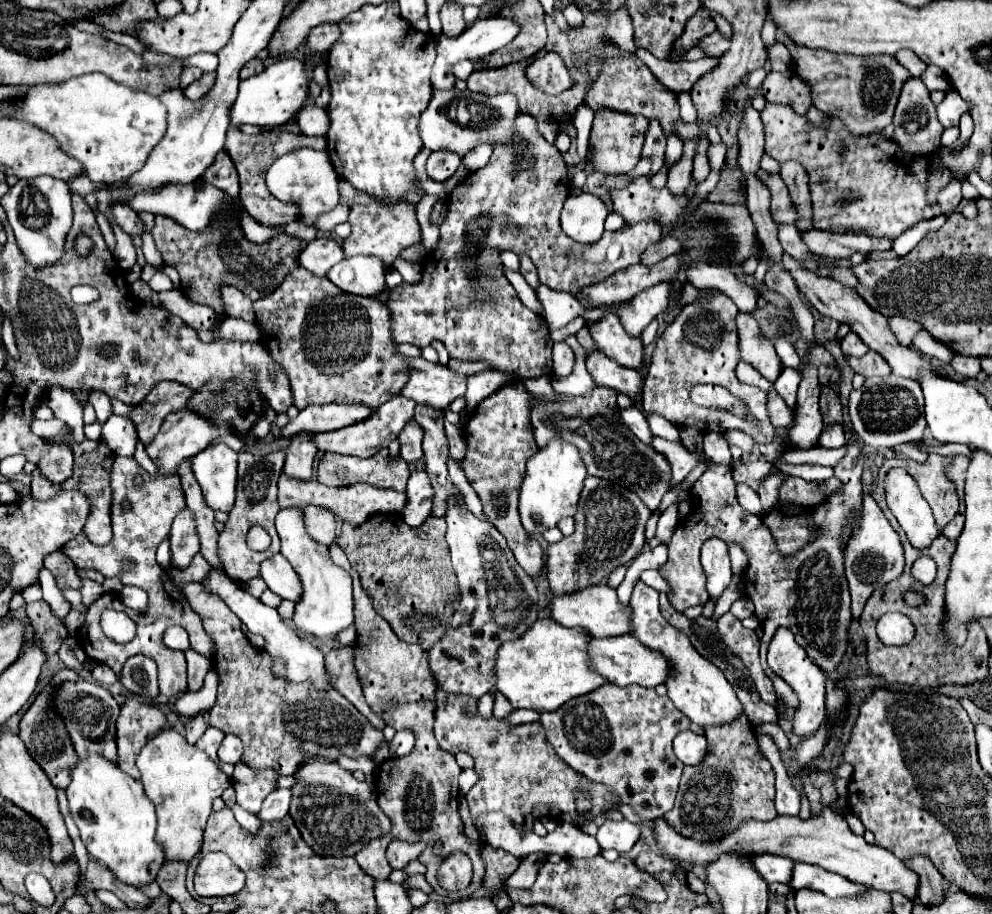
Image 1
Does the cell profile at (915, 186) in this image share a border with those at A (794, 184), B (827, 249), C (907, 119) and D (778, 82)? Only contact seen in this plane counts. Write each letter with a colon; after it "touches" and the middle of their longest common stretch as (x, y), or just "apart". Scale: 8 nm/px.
A: touches (808, 185)
B: touches (852, 233)
C: touches (907, 153)
D: touches (788, 105)

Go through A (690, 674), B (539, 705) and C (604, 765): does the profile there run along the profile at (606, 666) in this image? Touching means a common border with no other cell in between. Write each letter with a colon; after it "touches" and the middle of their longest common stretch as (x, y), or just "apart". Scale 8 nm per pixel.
A: touches (655, 650)
B: touches (587, 663)
C: touches (629, 684)

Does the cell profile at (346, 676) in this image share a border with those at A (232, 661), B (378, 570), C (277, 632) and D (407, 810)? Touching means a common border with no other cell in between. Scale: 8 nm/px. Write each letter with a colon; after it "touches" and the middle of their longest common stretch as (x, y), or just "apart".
A: touches (356, 709)
B: apart
C: touches (327, 673)
D: touches (362, 689)

